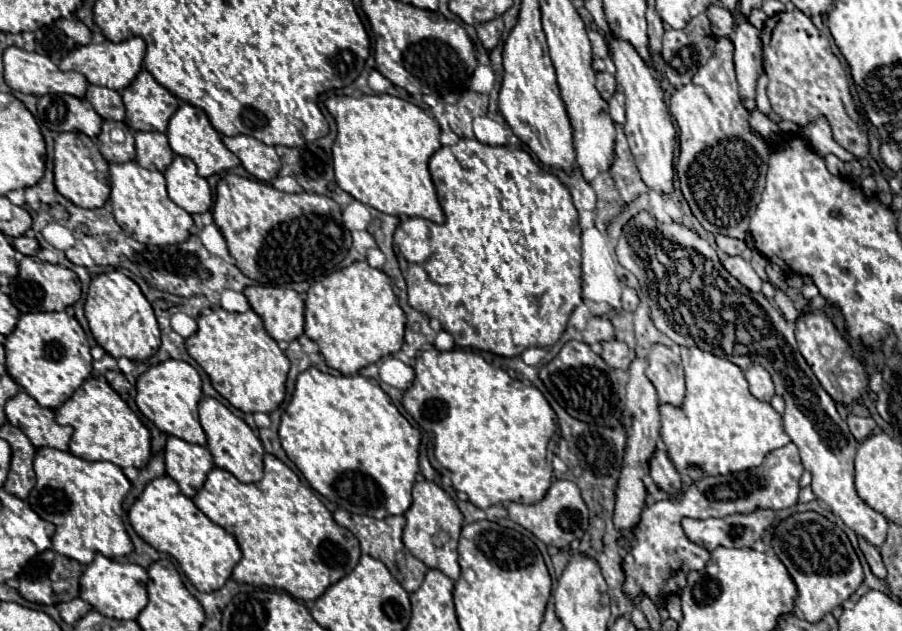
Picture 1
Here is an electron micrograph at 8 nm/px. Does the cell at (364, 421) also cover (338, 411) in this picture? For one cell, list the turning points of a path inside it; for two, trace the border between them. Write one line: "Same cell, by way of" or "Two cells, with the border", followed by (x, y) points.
Same cell, by way of (345, 424)

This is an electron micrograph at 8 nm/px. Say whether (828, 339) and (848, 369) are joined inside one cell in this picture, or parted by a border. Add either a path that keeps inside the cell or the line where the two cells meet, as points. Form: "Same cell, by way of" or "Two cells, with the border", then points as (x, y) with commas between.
Same cell, by way of (846, 360)

